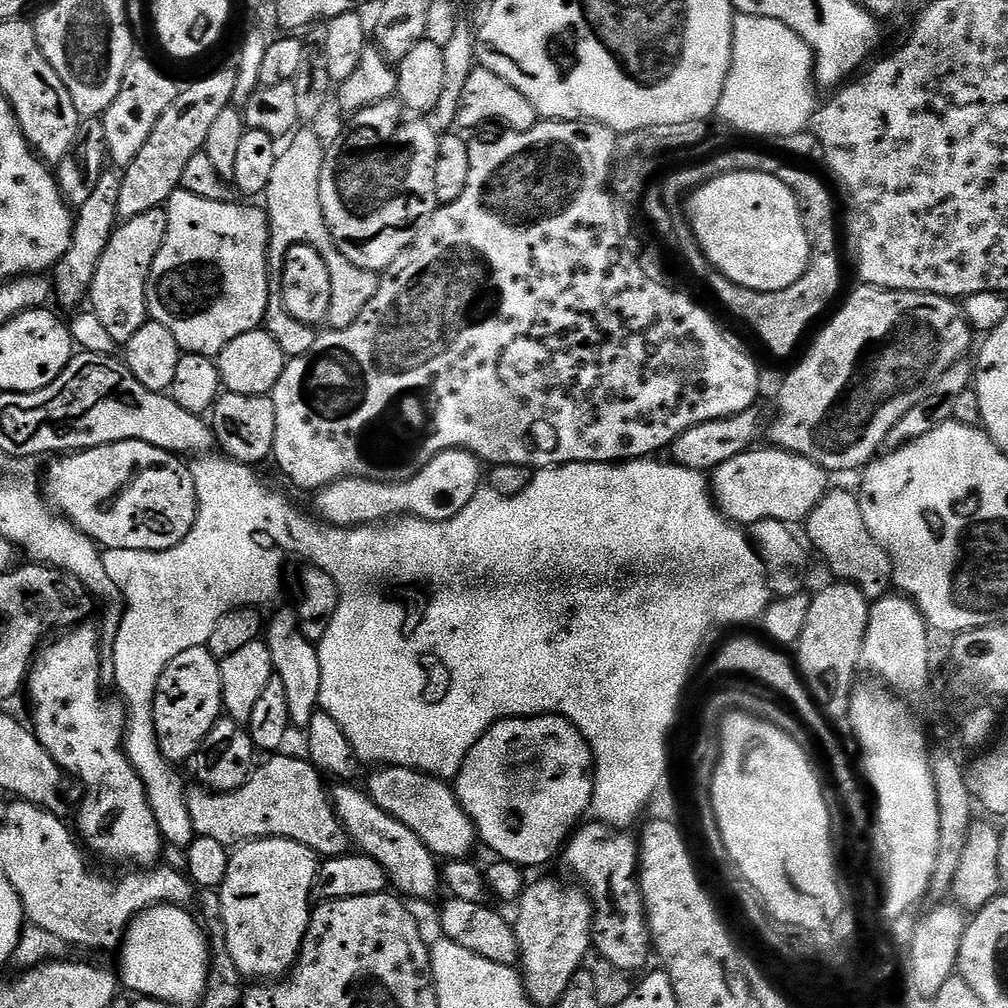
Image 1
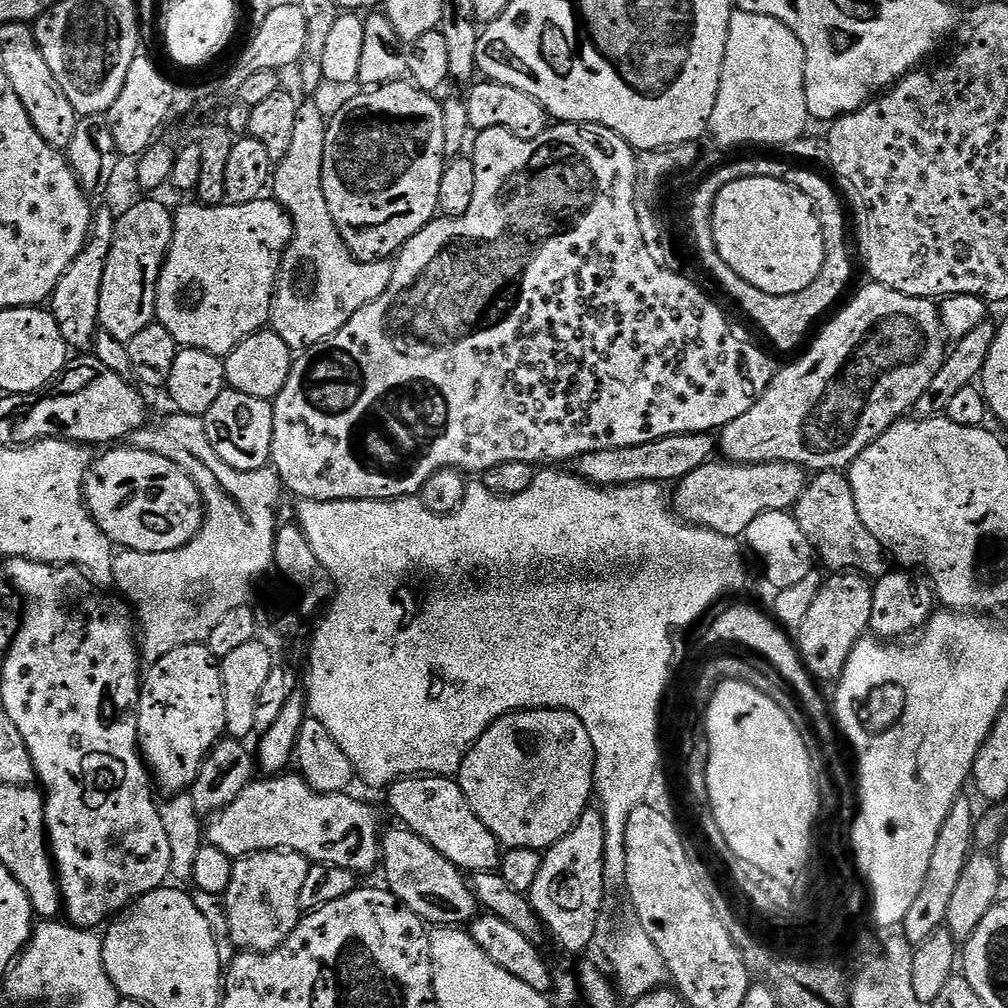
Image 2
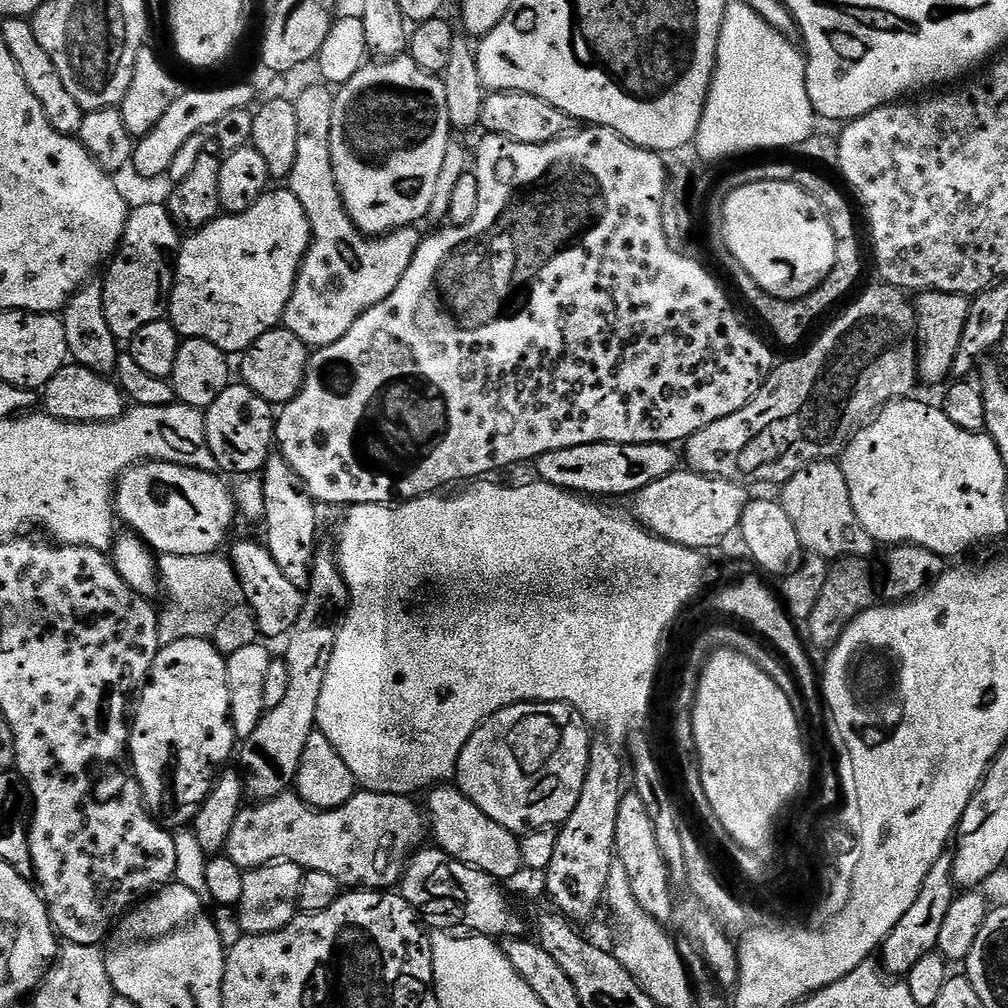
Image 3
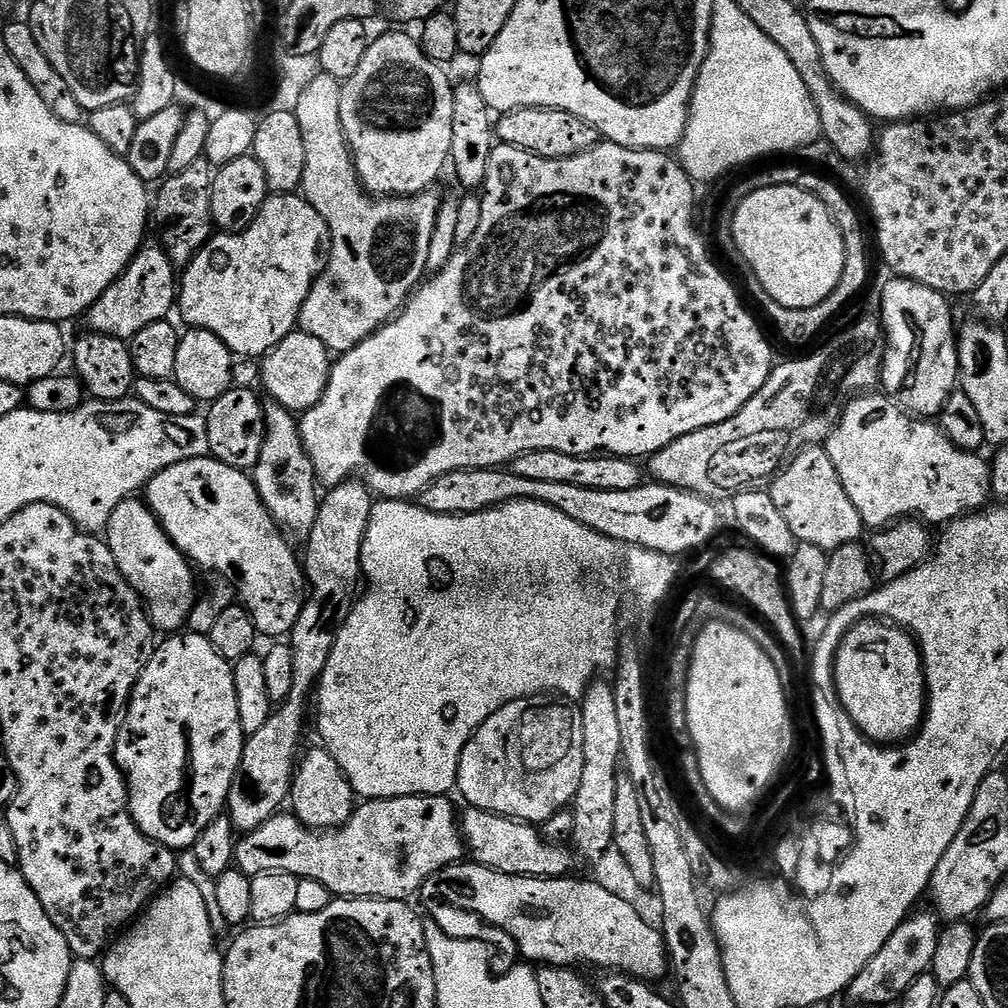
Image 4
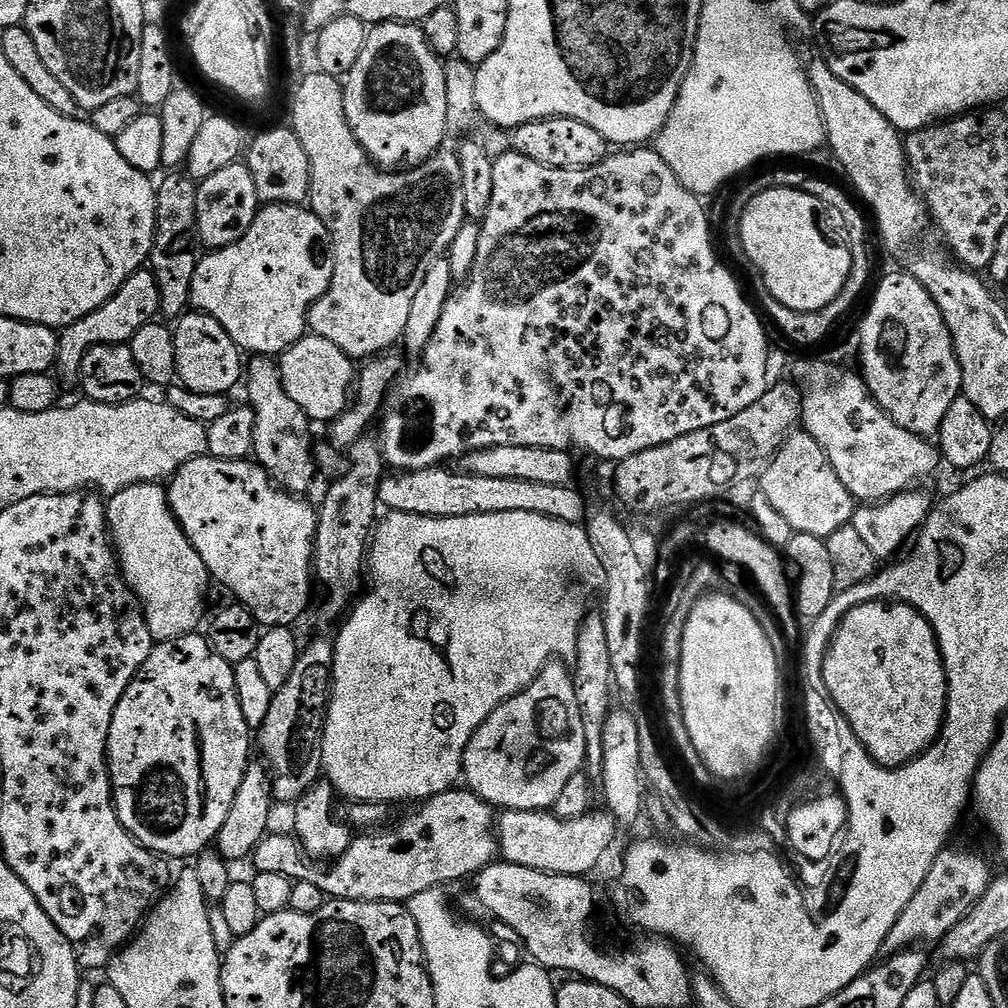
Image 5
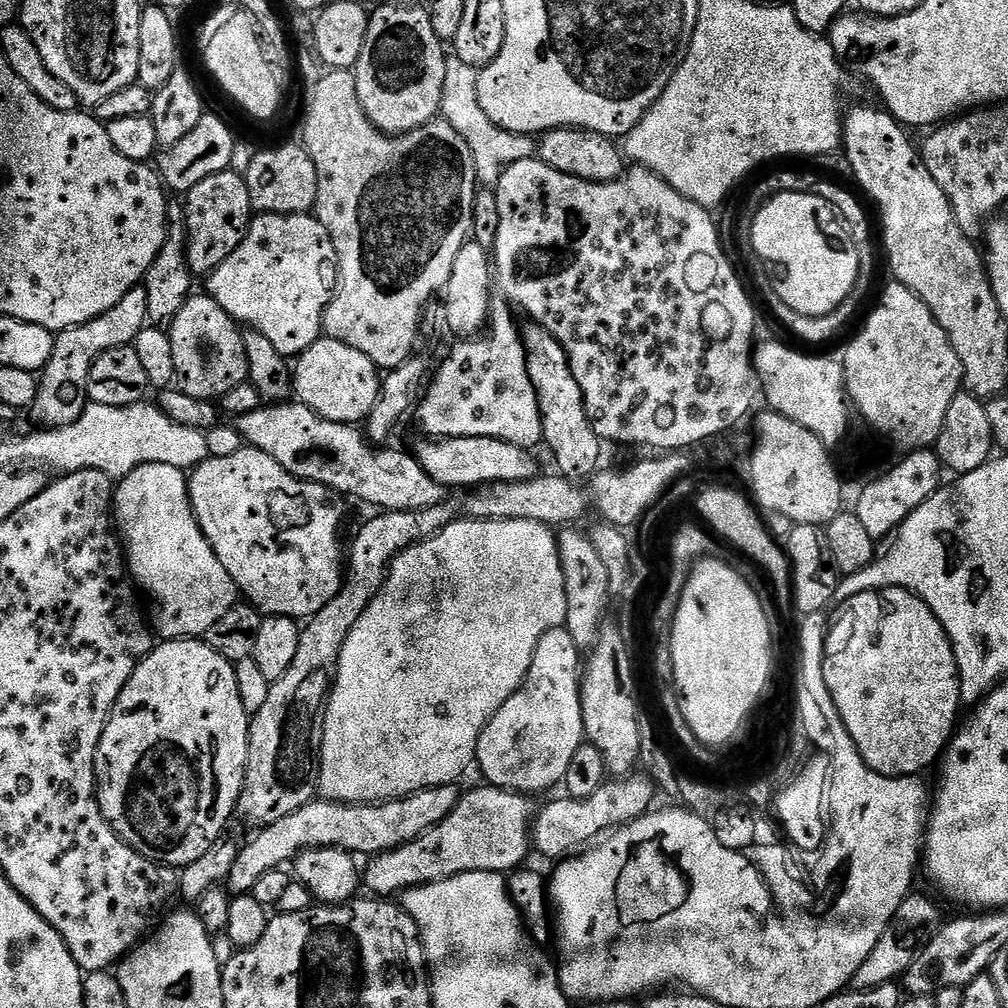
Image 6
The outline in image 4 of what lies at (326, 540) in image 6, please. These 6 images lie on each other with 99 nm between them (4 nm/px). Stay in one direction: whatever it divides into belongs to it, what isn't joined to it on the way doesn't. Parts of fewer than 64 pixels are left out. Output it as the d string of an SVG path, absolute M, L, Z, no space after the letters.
M211 454L178 460L161 468L164 469L161 472L159 469L146 485L146 503L148 509L155 514L157 522L163 526L164 533L197 569L209 568L232 580L240 595L239 603L252 615L256 631L261 637L287 637L294 622L298 622L298 614L302 614L306 595L304 570L297 553L296 556L292 553L293 545L289 537L266 510L251 475L234 466L226 466L226 462L218 462Z

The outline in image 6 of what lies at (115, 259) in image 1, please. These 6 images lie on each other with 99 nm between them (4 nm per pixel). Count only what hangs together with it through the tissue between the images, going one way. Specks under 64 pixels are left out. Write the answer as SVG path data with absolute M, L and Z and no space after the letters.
M137 286L130 290L130 294L126 294L126 298L122 298L122 302L118 302L118 306L106 310L106 314L82 326L74 326L59 333L56 336L52 360L44 367L39 377L38 398L30 409L30 415L40 423L37 425L44 428L61 428L70 426L70 422L77 420L90 403L88 383L94 362L106 350L114 350L127 344L135 345L138 334L148 323L146 290L142 286Z

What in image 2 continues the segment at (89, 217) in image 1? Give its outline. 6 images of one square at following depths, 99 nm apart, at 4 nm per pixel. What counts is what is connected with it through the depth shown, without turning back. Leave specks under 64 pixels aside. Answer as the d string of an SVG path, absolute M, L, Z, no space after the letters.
M97 207L94 212L92 229L88 232L88 241L84 249L70 262L70 270L62 274L58 286L50 297L50 311L54 322L62 330L62 338L69 349L91 349L96 343L96 334L100 328L100 311L98 302L102 298L102 273L106 271L106 258L110 254L110 246L114 242L116 216L108 208Z

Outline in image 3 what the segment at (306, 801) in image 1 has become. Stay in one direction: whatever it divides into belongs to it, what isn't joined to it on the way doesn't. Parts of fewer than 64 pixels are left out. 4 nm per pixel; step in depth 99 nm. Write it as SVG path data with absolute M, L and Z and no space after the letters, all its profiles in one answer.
M289 790L283 792L278 798L270 798L263 802L253 803L251 806L241 808L238 818L234 818L234 830L230 830L230 838L228 839L228 847L226 855L234 862L234 866L245 870L250 868L261 868L267 864L275 864L281 860L296 864L304 869L305 872L313 872L319 870L322 874L330 874L330 878L338 878L338 882L348 890L392 890L399 885L404 879L404 869L406 861L425 843L426 837L429 835L430 828L426 823L425 813L415 804L415 799L407 796L399 796L398 794L382 794L381 792L369 792L367 790L357 791L354 798L350 798L350 802L346 802L342 806L338 806L334 810L326 810L318 812L314 808L309 808L306 802L302 802L302 798L296 795L295 791Z

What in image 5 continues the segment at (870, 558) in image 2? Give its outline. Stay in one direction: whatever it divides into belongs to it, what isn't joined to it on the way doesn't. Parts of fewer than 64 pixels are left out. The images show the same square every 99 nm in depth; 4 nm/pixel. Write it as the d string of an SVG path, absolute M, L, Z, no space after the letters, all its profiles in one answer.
M803 430L793 431L784 441L780 451L763 469L758 486L766 498L770 498L770 506L790 522L793 532L814 534L823 540L834 534L834 530L849 527L858 507L850 490L842 486L842 478L834 474L834 466L830 466L822 446L818 446L818 442Z

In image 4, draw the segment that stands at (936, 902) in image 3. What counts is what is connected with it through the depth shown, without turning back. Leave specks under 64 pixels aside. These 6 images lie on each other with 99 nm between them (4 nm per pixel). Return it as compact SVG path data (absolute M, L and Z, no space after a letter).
M917 911L902 921L898 930L890 934L886 946L882 946L882 950L878 950L878 954L874 954L874 958L870 958L870 962L866 962L864 969L853 978L846 989L846 996L854 1003L892 1004L895 1000L897 1003L904 992L910 990L914 978L925 975L931 969L934 950L938 950L942 924L935 911L927 911Z

